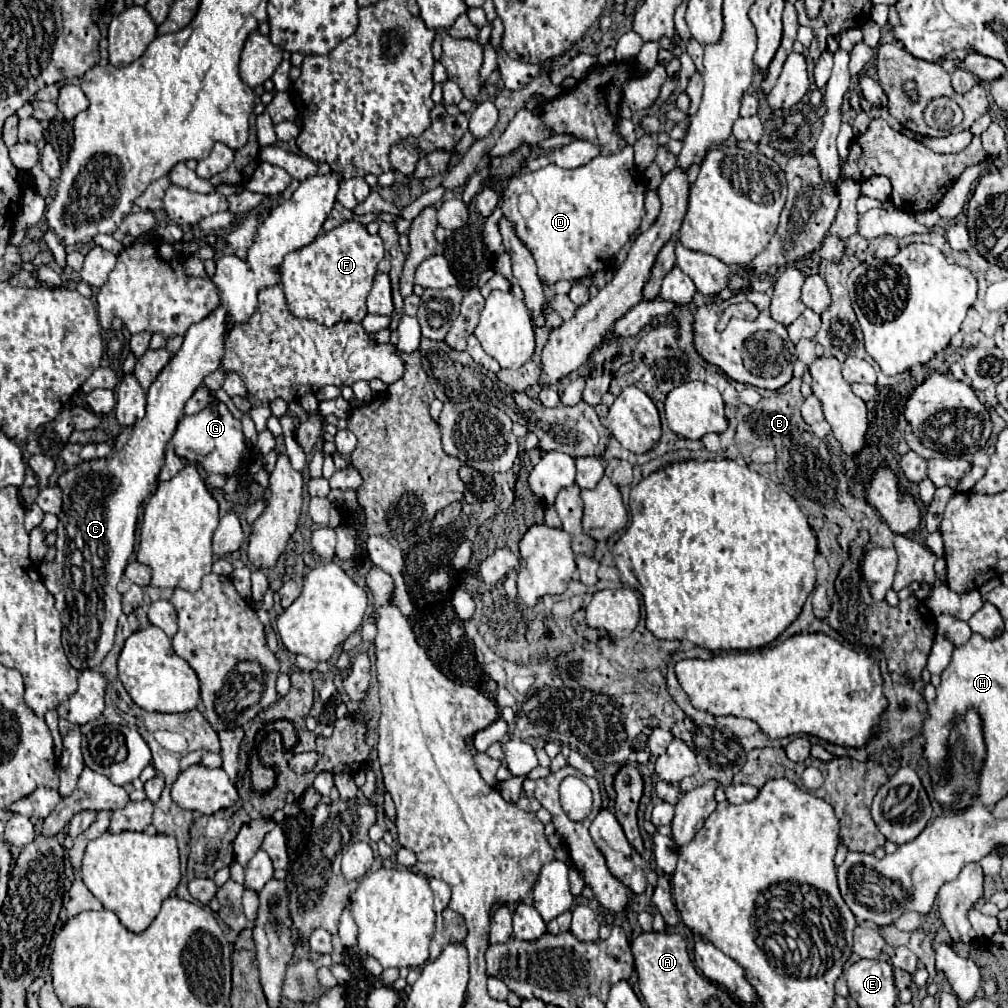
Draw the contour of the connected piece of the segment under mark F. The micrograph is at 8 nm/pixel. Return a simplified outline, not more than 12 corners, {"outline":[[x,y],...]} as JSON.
{"outline":[[357,220],[289,252],[287,308],[361,322],[383,240]]}

